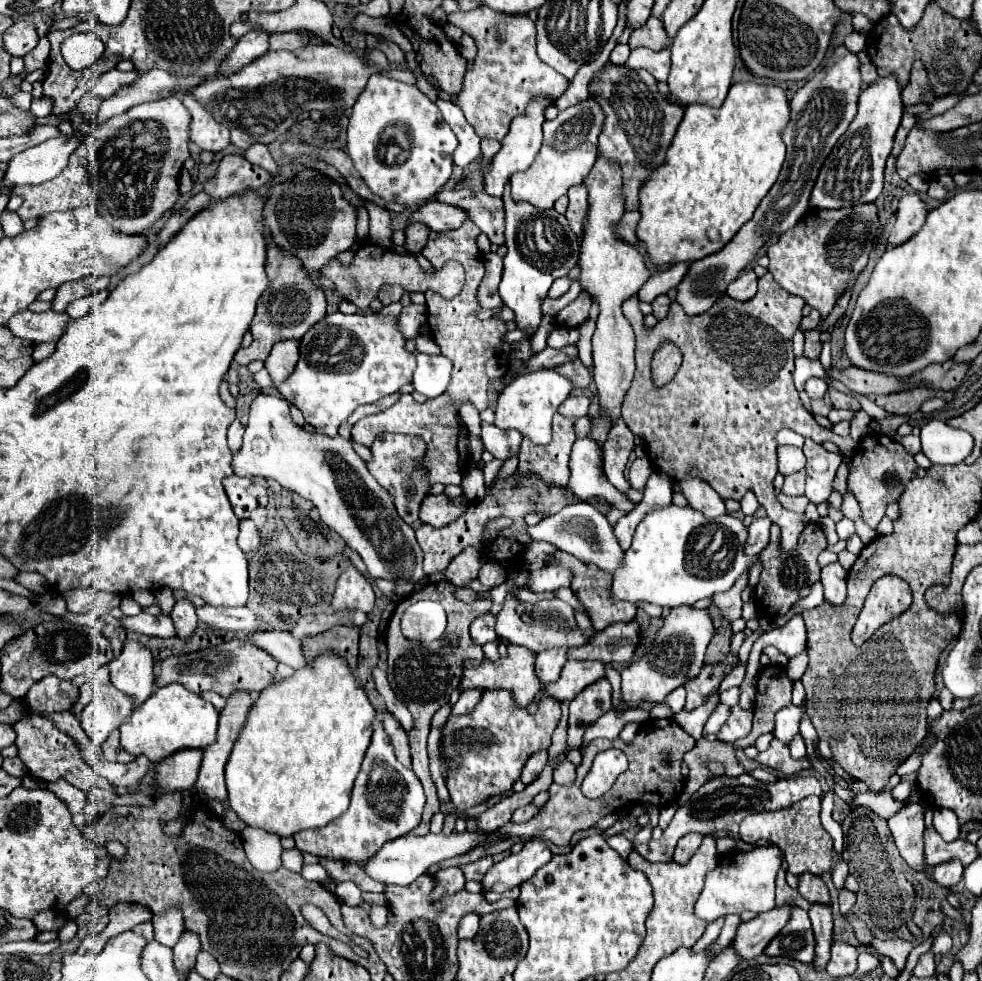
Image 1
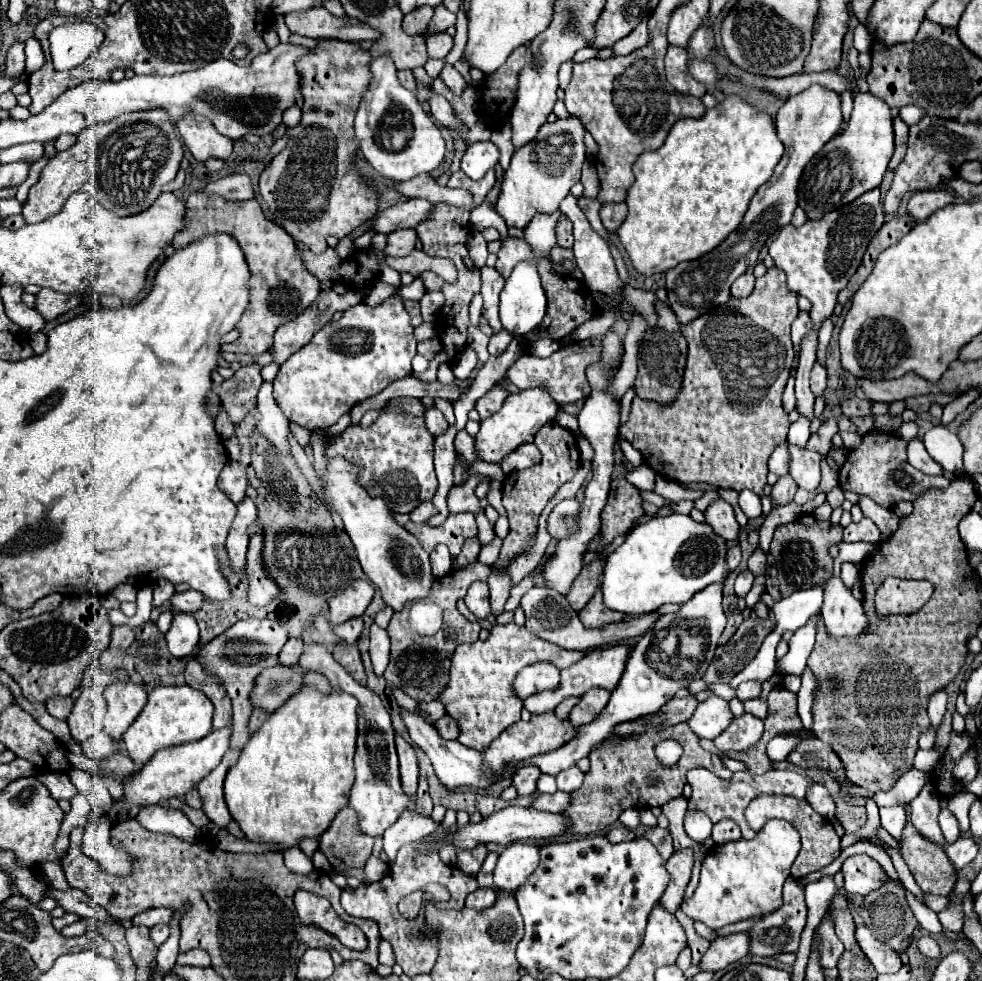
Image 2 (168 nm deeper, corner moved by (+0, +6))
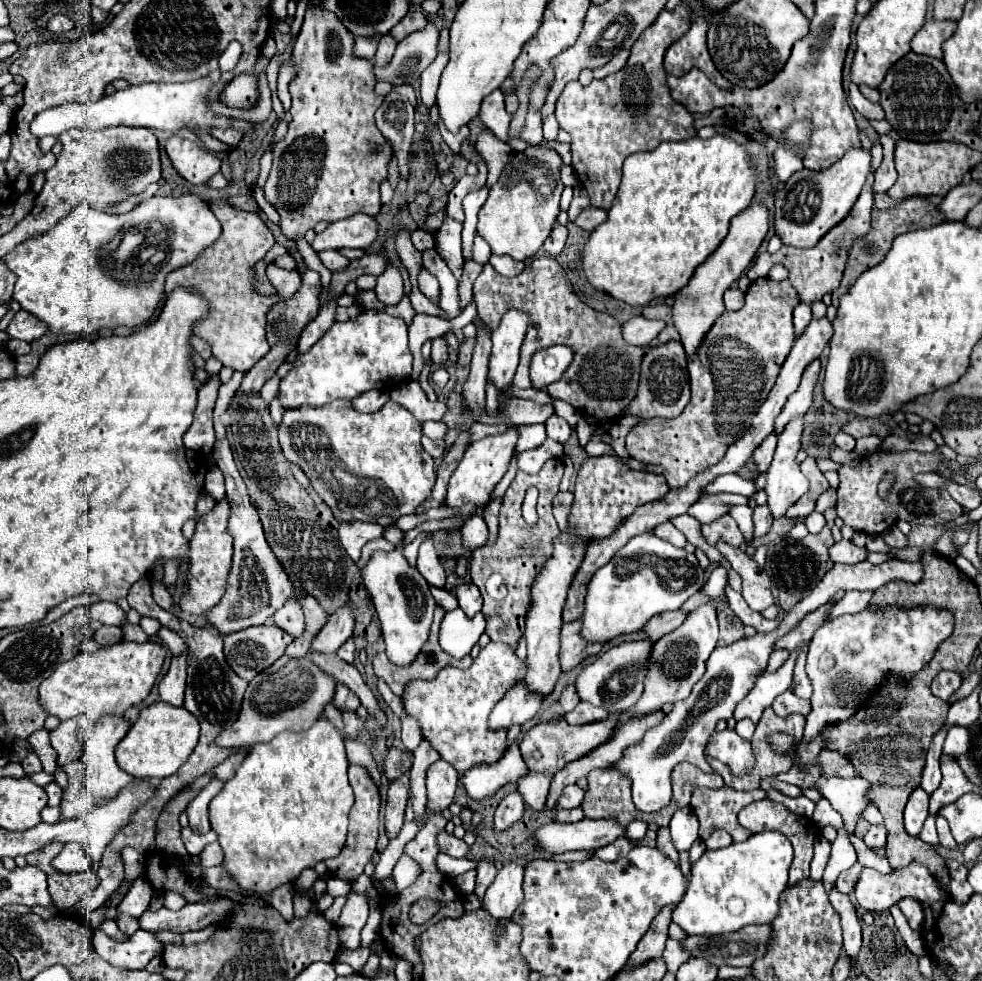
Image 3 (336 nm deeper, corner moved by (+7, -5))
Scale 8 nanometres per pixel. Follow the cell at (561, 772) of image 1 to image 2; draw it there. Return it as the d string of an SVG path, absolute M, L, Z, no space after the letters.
M572 766L564 772L560 772L560 776L556 776L556 782L558 782L558 790L562 792L574 792L582 786L582 780L584 780L584 774L580 772L578 766Z

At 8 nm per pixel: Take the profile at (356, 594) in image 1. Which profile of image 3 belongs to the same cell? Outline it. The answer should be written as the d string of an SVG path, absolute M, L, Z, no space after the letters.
M345 603L345 607L337 609L325 627L317 633L313 639L311 647L313 651L321 653L335 653L351 635L353 635L353 625L355 625L355 613L353 613L353 603Z

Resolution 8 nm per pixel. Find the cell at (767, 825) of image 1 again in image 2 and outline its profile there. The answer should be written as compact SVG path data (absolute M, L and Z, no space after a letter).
M768 794L756 796L746 808L746 820L748 820L750 828L752 830L760 830L762 824L768 822L770 818L790 820L790 824L800 832L802 850L800 850L798 858L794 860L794 864L792 864L792 876L806 876L810 872L818 872L824 866L828 866L832 860L838 858L838 854L840 854L840 838L834 832L834 826L824 816L814 812L812 806L806 800L798 800L798 798L792 798L792 796L774 796L774 794L772 796L768 796Z

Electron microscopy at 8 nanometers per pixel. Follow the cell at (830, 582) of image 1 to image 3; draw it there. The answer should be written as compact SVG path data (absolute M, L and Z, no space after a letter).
M891 607L881 611L861 611L859 615L841 615L833 621L823 623L811 643L807 653L807 675L813 685L813 697L811 697L811 711L807 715L807 725L803 731L803 741L811 741L821 727L835 721L849 719L857 707L879 687L885 679L887 671L895 671L903 675L903 679L909 679L913 673L917 673L925 663L931 661L933 651L941 641L945 641L953 631L953 615L945 609L935 607L917 607L917 609L899 609Z

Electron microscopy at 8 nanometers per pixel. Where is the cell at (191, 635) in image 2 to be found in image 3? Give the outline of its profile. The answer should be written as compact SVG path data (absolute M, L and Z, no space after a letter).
M187 653L175 655L171 659L171 667L159 683L159 695L163 701L183 707L183 691L185 691L185 675L187 673Z

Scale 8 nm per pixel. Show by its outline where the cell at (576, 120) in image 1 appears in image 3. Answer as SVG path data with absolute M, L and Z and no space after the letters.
M533 147L517 151L497 181L489 191L485 205L479 211L477 233L491 245L491 251L497 255L511 255L515 261L525 261L533 257L543 241L549 237L557 215L559 199L563 191L561 181L563 159L551 147Z

